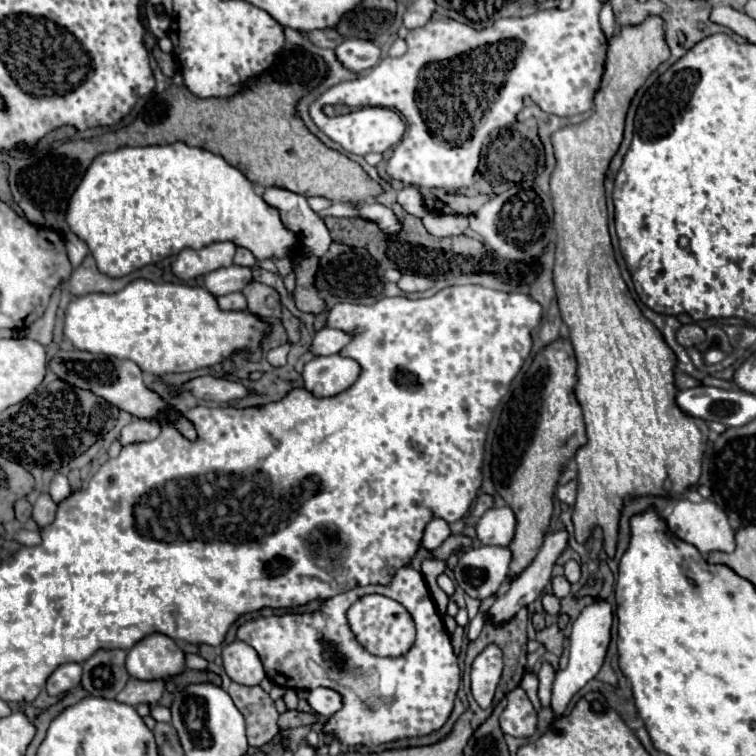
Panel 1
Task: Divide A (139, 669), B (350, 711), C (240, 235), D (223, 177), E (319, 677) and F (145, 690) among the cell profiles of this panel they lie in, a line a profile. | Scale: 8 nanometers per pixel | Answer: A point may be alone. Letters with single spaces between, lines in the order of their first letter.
A
B E
C D
F

